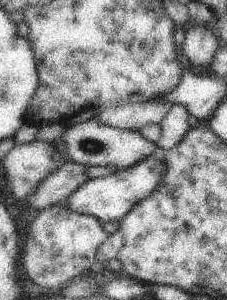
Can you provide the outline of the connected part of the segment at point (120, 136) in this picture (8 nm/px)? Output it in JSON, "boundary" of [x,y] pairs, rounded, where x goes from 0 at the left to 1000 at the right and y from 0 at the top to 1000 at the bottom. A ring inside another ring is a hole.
{"boundary":[[[423,397],[291,420],[264,453],[313,533],[396,553],[471,553],[502,547],[533,563],[568,560],[621,530],[696,507],[696,490],[665,470],[639,467],[604,433],[533,430],[458,413]]]}

